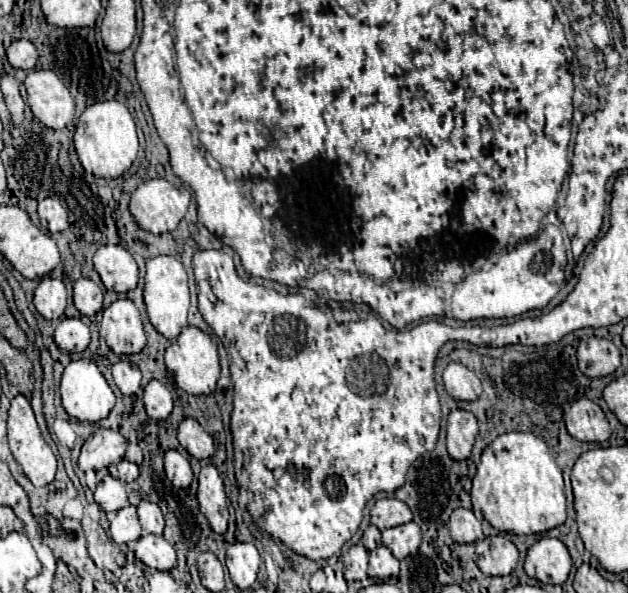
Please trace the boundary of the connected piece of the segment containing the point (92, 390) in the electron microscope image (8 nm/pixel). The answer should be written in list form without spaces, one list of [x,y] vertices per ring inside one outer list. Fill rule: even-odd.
[[[72,360],[60,380],[64,410],[86,422],[98,422],[114,408],[114,392],[92,360]]]

